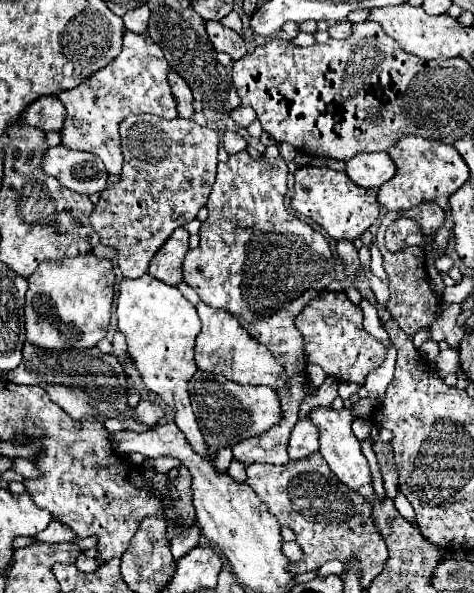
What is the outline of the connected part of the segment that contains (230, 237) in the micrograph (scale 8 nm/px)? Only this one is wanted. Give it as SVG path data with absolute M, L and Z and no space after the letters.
M239 151L231 155L227 163L219 163L217 181L207 199L209 217L199 229L201 243L197 249L187 251L183 261L183 281L197 291L201 301L213 307L221 307L231 315L235 315L241 327L253 339L263 343L275 355L275 359L285 367L289 375L289 383L285 385L285 391L277 391L277 397L281 403L281 423L265 431L265 435L243 439L233 445L233 457L243 461L245 465L251 465L251 463L281 465L289 461L287 441L293 425L299 421L299 407L303 399L309 397L309 393L305 391L305 385L309 383L309 373L305 371L307 367L305 367L303 337L295 329L293 319L309 299L313 299L335 279L335 257L327 237L321 231L313 229L309 223L295 217L291 211L287 211L285 195L287 195L287 163L283 159L279 159L277 165L269 165L265 159L259 159L259 161L251 159L247 151Z

